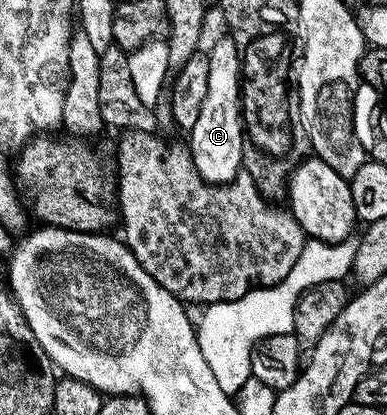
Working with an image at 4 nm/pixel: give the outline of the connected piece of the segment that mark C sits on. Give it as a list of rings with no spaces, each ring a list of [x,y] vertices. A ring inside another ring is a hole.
[[[224,39],[216,43],[207,53],[209,59],[209,91],[205,91],[205,103],[197,123],[189,131],[189,148],[197,171],[204,181],[213,185],[226,185],[241,171],[244,164],[243,146],[245,130],[241,116],[241,78],[239,76],[239,54],[235,42]]]

